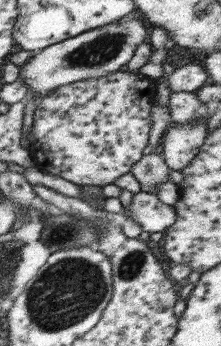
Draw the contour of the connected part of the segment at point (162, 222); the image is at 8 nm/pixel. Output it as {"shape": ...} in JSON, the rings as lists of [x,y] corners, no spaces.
{"shape":[[[142,190],[132,194],[127,215],[140,225],[141,231],[149,234],[163,232],[176,219],[175,211],[170,205],[162,203],[154,194]]]}

